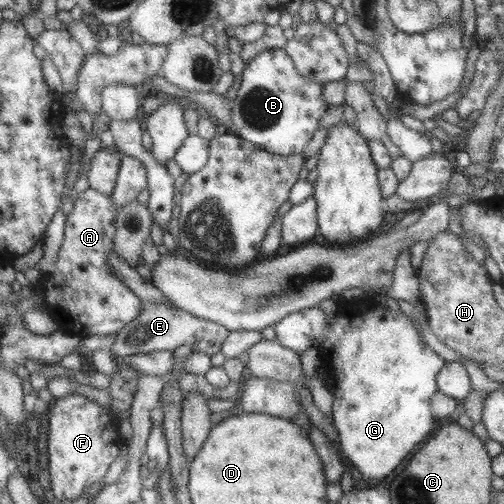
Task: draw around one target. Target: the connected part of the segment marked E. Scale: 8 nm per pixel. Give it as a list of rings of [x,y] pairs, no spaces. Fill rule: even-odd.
[[[161,302],[161,304],[144,305],[140,316],[117,333],[116,341],[109,350],[118,357],[127,357],[154,351],[173,351],[180,345],[192,345],[193,350],[213,355],[221,351],[222,343],[229,334],[228,328],[219,322],[198,318],[174,305]]]

